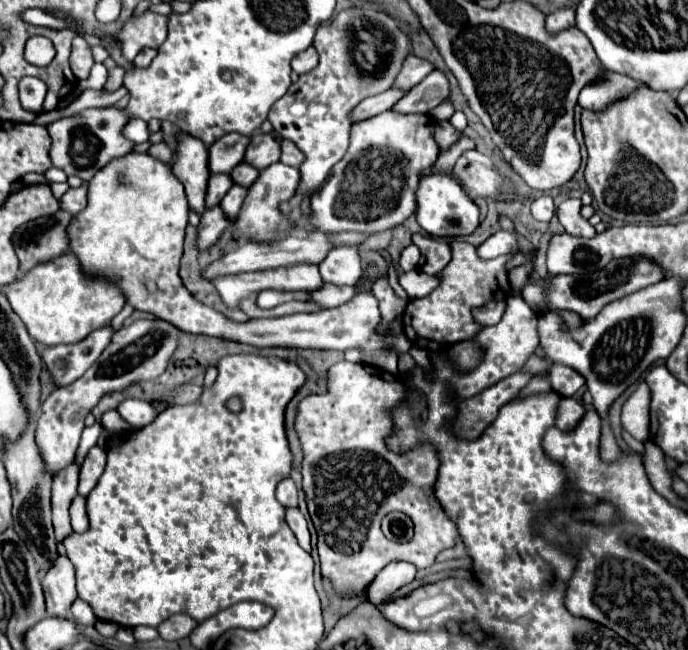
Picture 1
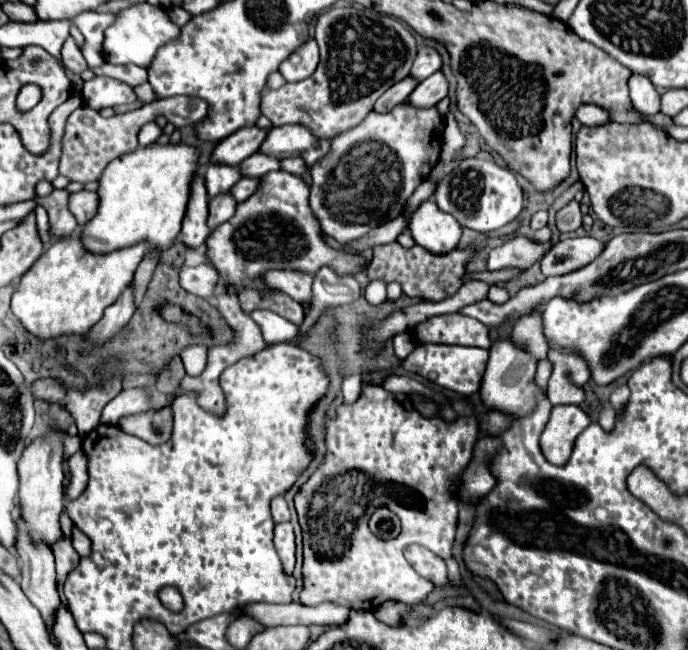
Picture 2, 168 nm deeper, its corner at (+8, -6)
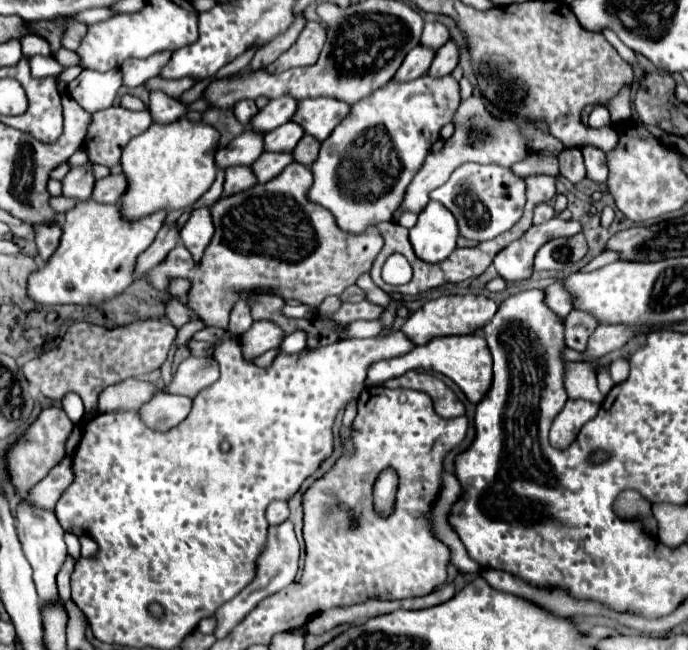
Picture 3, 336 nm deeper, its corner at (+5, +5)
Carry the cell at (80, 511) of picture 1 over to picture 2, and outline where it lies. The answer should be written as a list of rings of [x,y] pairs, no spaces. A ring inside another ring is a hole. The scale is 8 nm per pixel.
[[[72,525],[72,545],[74,549],[84,557],[90,553],[90,539],[88,535],[84,535],[76,525]]]

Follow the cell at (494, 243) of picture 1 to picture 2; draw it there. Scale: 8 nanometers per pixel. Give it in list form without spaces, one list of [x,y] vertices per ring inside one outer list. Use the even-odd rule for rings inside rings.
[[[514,237],[506,241],[500,247],[494,247],[486,259],[486,265],[490,271],[502,269],[502,267],[520,267],[528,269],[534,261],[538,261],[550,243],[534,243],[530,237]]]

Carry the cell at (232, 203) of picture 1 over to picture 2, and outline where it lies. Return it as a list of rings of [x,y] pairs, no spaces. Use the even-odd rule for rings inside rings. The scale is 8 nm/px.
[[[242,177],[242,179],[232,187],[230,195],[232,195],[236,201],[244,201],[244,199],[248,199],[248,197],[256,191],[258,183],[260,183],[260,179],[248,179],[248,177]]]

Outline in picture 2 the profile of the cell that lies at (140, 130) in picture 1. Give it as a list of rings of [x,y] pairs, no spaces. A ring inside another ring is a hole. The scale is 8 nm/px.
[[[152,121],[152,123],[146,123],[146,125],[140,129],[140,133],[138,133],[138,143],[140,143],[142,147],[152,145],[160,135],[162,135],[162,127],[158,127],[154,121]]]

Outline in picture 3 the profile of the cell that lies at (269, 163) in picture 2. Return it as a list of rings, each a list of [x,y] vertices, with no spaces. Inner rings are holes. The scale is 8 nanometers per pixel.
[[[287,122],[287,124],[265,134],[265,148],[269,152],[293,150],[303,134],[305,134],[305,130],[297,122]]]

